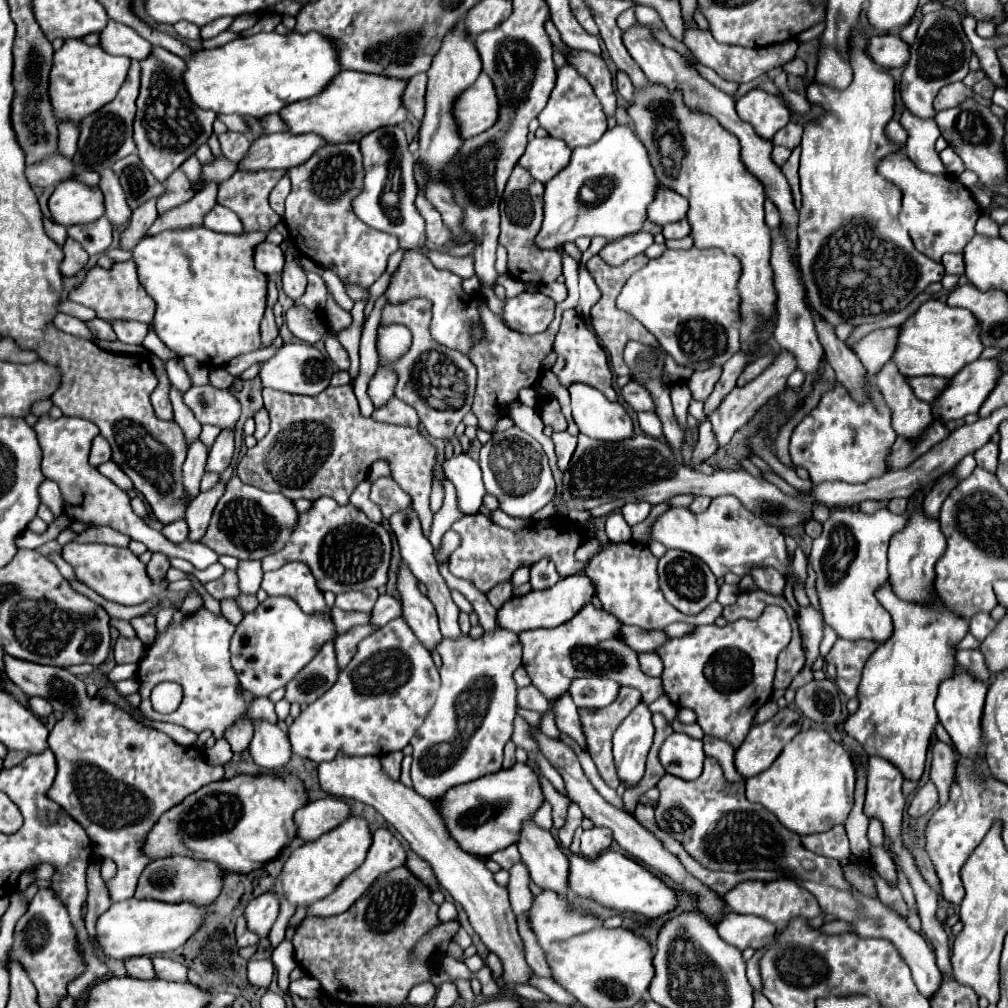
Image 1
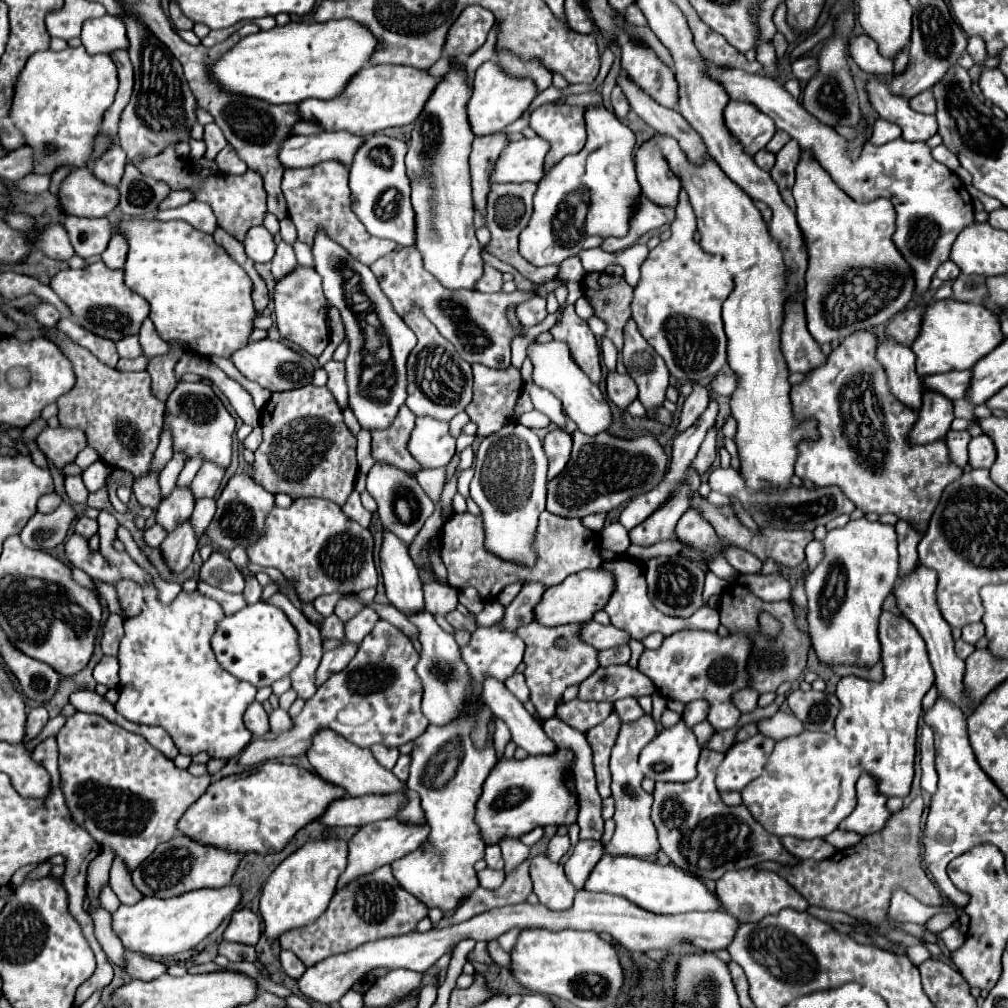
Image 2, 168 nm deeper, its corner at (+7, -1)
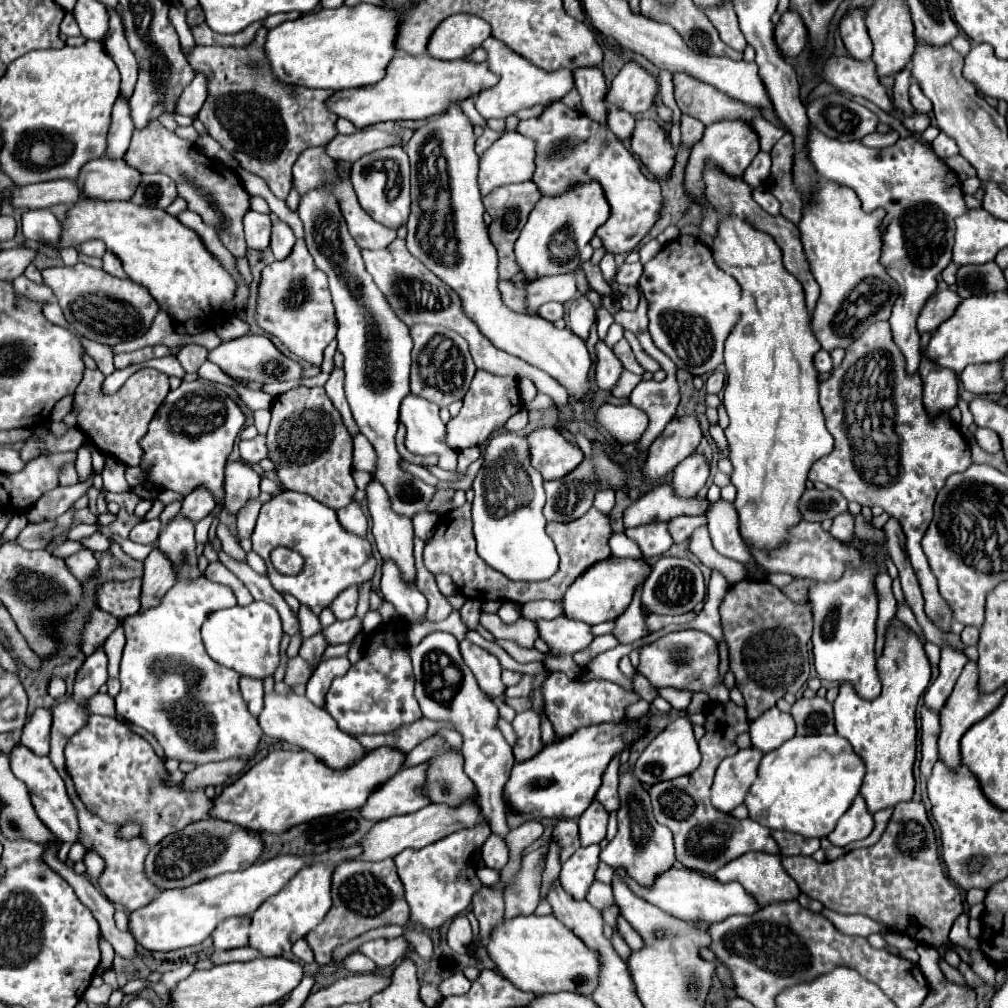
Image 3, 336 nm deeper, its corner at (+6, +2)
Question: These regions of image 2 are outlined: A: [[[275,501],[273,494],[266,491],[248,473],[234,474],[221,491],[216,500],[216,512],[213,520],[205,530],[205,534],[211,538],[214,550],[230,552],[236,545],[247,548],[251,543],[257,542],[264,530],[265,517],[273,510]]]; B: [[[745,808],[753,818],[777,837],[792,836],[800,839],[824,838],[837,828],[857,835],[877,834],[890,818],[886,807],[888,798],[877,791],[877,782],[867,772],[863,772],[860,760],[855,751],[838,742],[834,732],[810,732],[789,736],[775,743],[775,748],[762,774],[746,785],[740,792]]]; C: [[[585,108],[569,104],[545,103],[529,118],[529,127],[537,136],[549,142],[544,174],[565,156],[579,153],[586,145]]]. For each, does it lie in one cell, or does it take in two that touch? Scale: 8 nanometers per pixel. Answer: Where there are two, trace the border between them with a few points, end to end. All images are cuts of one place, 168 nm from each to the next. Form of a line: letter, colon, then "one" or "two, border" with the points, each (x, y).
A: one
B: two, border (863, 773), (858, 777), (855, 784), (855, 806), (838, 827)
C: one

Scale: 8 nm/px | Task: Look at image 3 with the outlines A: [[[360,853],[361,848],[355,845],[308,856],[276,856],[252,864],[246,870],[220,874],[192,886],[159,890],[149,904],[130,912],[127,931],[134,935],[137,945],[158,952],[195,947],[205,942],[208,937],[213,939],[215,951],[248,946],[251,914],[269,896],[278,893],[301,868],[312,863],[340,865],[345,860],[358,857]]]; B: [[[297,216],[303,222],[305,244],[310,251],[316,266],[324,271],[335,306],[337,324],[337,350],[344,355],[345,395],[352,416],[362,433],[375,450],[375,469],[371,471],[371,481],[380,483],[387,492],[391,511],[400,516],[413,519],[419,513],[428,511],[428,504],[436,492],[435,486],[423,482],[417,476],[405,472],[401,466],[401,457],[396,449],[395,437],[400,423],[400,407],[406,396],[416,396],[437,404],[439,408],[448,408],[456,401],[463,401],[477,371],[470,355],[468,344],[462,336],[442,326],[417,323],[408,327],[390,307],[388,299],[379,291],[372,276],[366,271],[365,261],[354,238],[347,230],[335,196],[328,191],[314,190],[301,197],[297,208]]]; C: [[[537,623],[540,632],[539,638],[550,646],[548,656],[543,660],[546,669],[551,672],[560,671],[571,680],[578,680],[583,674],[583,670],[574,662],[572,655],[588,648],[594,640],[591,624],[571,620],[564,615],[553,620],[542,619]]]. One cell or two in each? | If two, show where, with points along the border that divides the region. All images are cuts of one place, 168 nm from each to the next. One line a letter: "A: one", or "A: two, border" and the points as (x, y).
A: two, border (250, 915), (231, 915), (211, 932), (211, 936)
B: two, border (409, 327), (409, 336), (412, 340), (409, 374), (409, 389), (411, 393)
C: one

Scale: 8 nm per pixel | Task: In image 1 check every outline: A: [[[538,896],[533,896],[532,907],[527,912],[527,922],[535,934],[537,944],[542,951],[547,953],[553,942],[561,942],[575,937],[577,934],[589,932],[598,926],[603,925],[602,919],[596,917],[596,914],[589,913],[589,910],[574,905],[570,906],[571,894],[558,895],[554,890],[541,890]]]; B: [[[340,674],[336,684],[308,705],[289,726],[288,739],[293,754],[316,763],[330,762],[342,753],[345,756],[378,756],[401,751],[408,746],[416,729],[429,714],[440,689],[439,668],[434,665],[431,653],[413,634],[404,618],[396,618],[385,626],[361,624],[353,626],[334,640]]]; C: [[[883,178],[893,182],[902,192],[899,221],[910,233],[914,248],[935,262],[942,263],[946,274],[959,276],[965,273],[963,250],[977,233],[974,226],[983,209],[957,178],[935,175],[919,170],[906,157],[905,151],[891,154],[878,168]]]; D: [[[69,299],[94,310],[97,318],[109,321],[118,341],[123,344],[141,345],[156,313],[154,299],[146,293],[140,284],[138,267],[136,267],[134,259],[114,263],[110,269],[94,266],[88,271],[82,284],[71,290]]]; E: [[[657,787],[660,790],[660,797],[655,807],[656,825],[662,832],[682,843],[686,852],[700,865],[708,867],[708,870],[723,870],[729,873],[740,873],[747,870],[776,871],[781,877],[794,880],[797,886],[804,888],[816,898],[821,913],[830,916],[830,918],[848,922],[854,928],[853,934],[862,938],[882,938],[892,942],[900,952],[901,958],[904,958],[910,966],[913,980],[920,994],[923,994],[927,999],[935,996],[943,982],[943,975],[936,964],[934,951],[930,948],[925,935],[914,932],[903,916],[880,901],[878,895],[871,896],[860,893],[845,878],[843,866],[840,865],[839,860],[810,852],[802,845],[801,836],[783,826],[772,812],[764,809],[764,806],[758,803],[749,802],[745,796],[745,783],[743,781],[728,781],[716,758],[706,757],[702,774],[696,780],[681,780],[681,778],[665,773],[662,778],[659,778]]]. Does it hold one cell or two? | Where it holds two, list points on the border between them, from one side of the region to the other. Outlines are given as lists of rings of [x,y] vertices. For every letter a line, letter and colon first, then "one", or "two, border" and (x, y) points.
A: one
B: two, border (377, 627), (358, 643), (356, 651), (342, 669)
C: two, border (962, 253), (946, 252), (941, 256), (941, 262)
D: two, border (109, 321), (112, 318), (122, 318), (124, 320), (143, 321), (149, 325)
E: one

